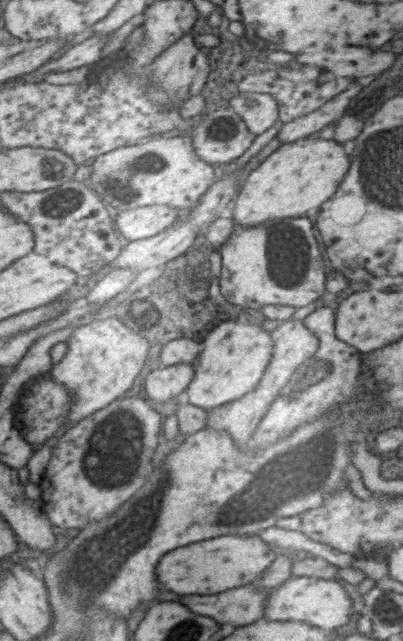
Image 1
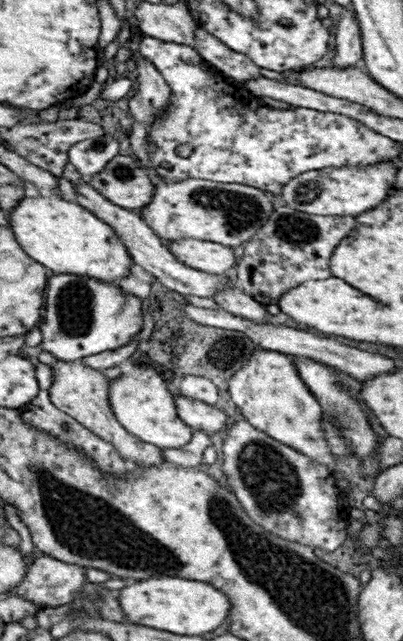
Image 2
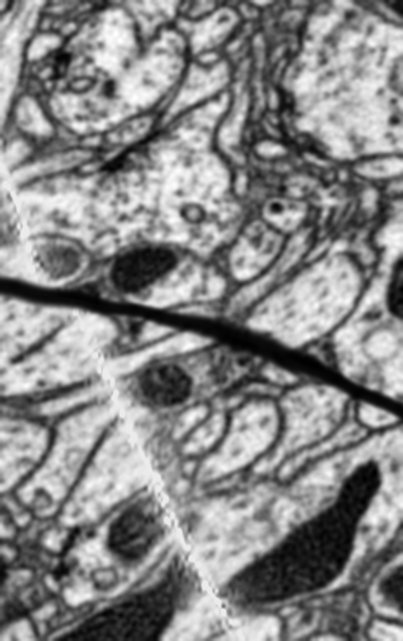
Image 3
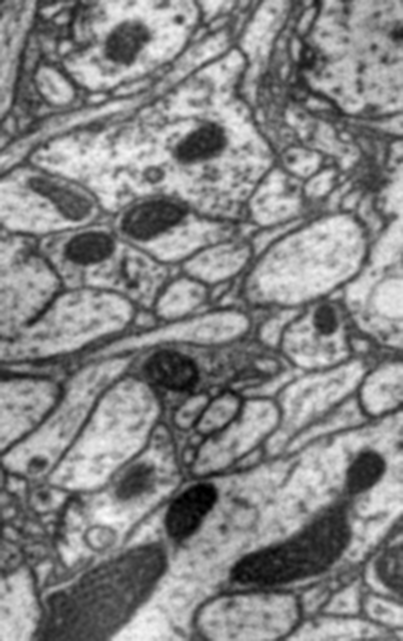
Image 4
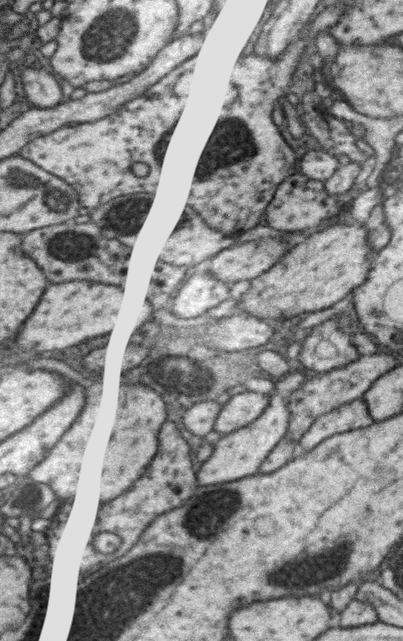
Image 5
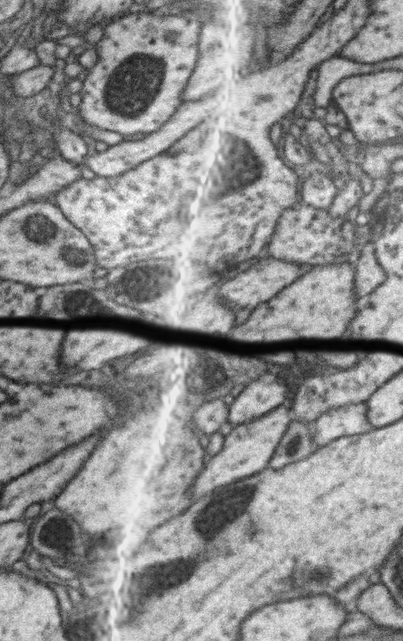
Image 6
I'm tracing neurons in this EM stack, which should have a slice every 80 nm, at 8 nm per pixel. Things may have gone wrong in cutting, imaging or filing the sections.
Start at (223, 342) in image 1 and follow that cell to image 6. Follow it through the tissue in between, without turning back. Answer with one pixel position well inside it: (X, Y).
(247, 450)

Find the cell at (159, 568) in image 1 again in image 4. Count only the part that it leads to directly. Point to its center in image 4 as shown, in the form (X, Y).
(235, 621)

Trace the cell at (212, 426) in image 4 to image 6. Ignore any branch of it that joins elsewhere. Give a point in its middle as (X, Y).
(259, 397)

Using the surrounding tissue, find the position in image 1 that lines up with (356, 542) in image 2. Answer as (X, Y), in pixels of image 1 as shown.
(36, 520)

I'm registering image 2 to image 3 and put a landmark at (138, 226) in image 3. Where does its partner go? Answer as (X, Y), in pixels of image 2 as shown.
(239, 165)

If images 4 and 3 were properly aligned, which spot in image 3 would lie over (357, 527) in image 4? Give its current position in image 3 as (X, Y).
(353, 542)

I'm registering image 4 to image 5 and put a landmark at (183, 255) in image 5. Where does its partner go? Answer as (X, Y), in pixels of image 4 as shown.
(170, 251)

